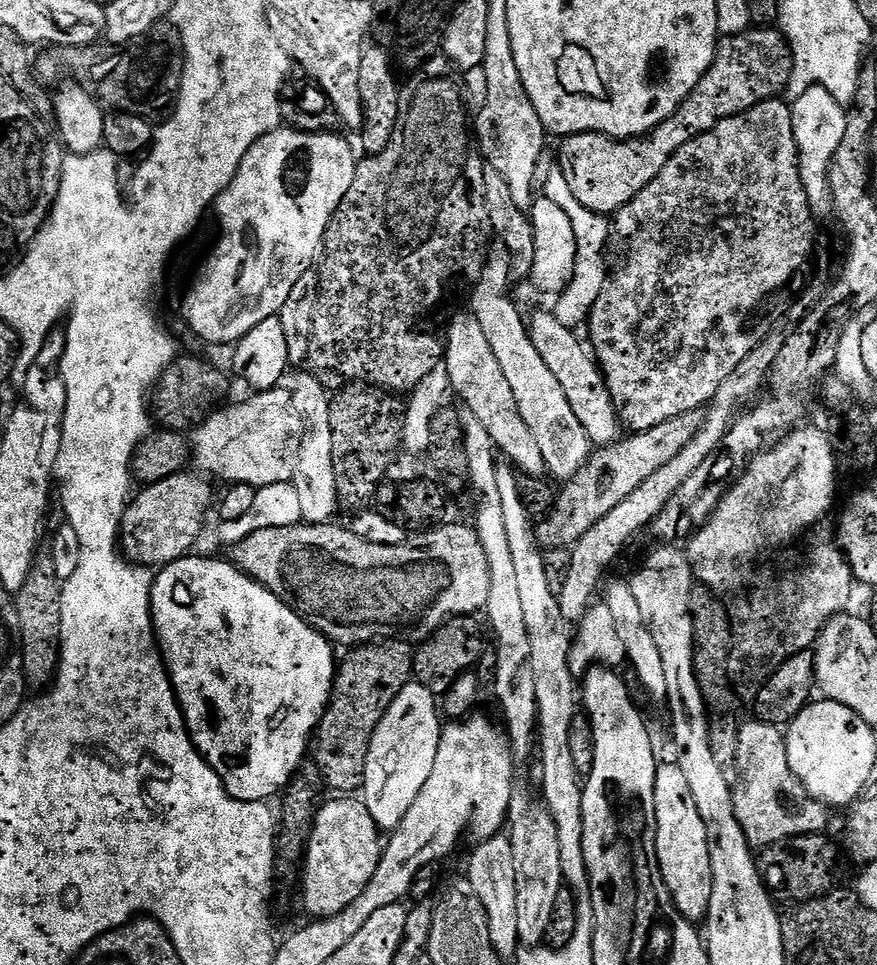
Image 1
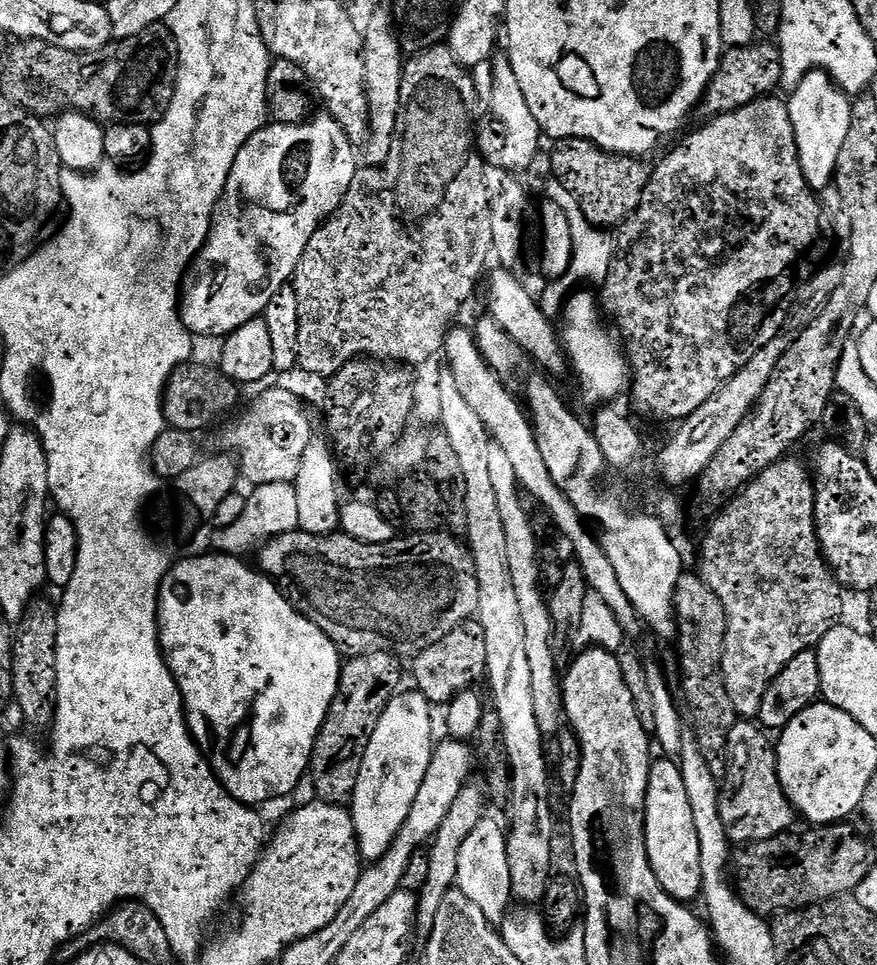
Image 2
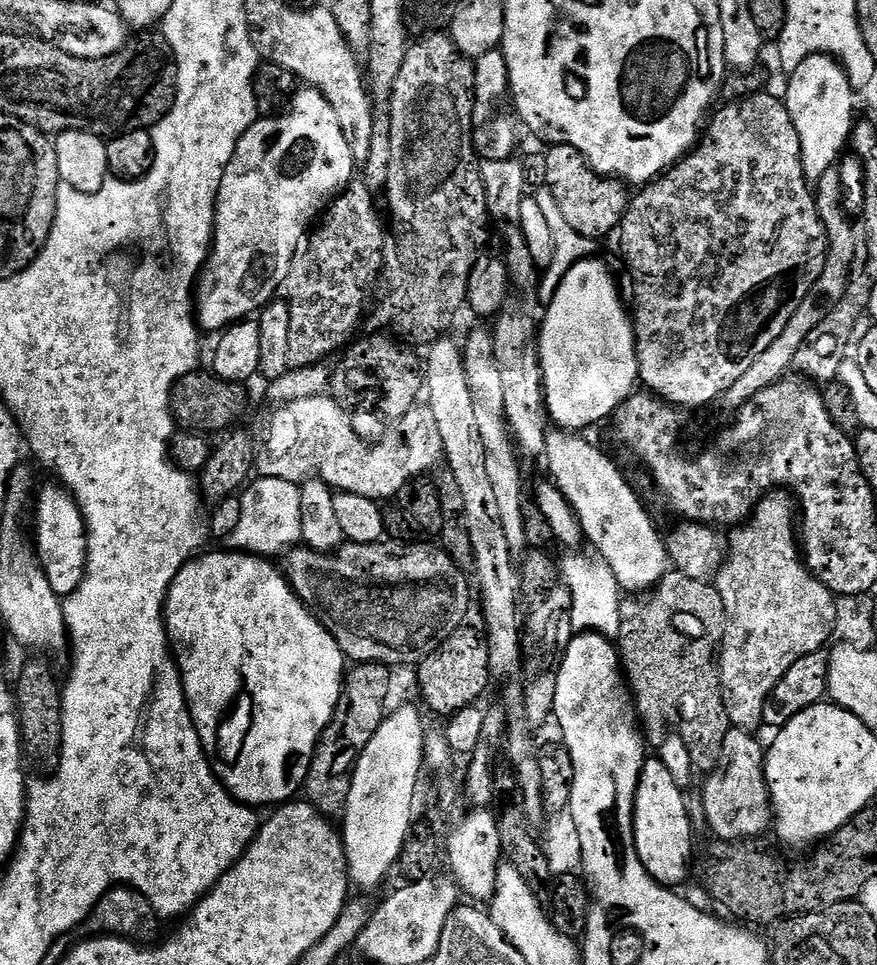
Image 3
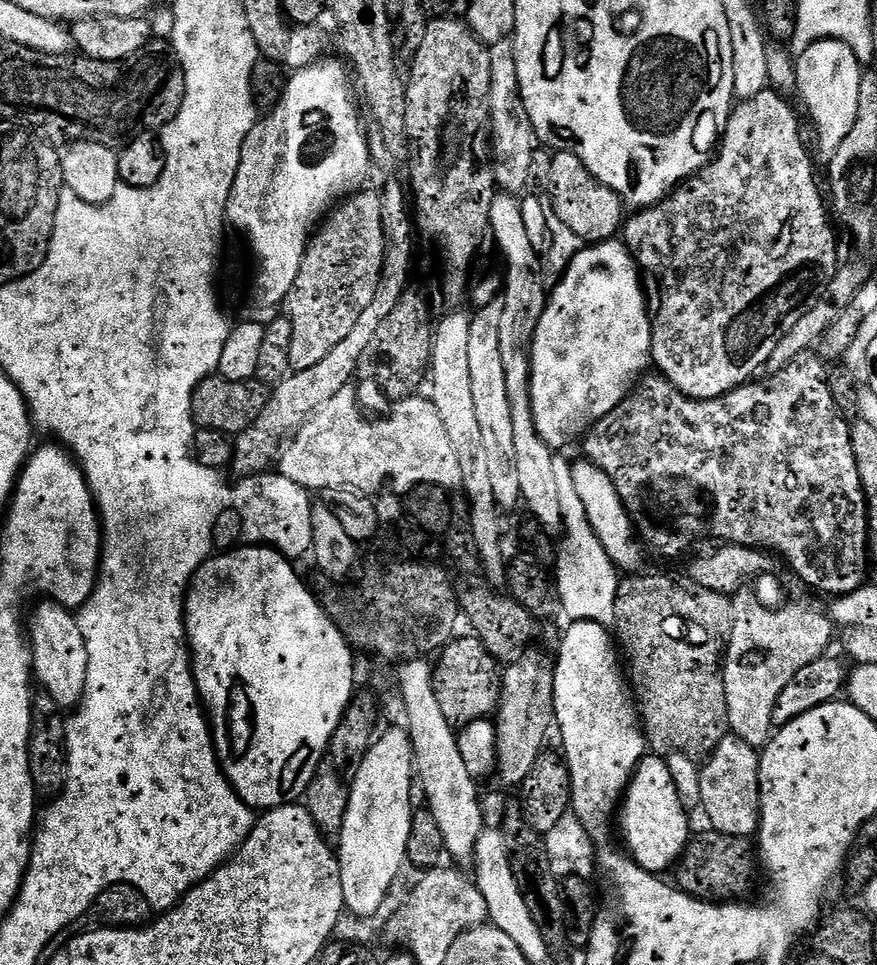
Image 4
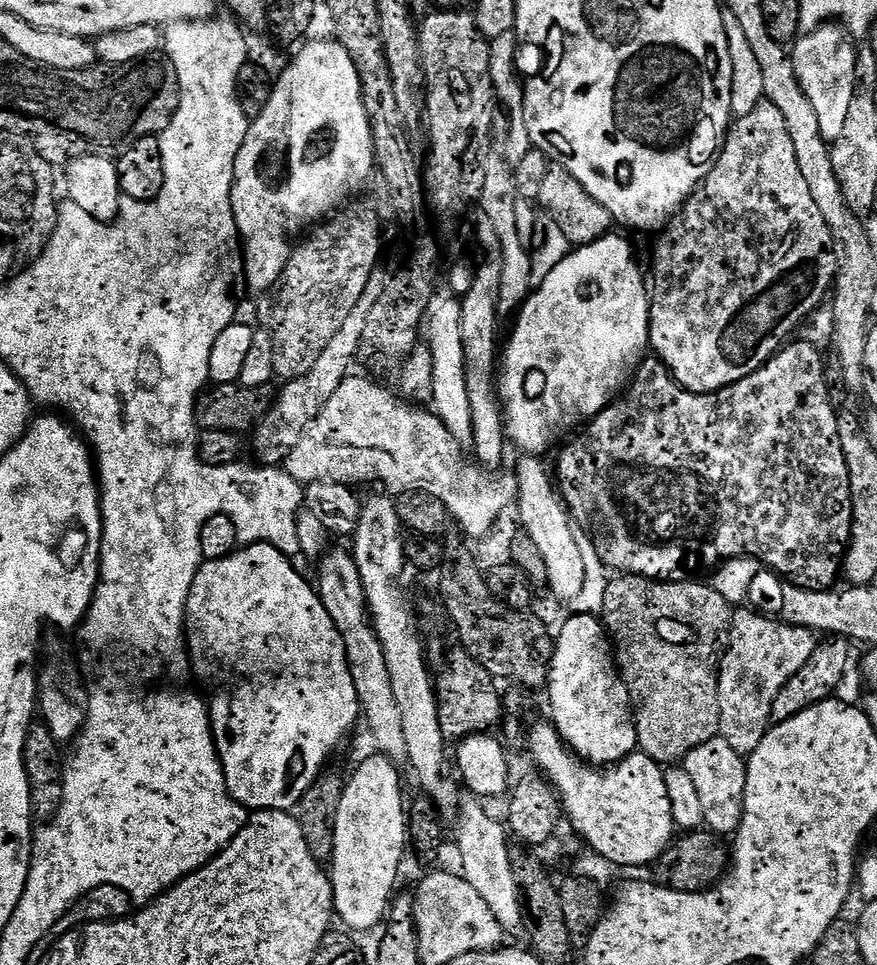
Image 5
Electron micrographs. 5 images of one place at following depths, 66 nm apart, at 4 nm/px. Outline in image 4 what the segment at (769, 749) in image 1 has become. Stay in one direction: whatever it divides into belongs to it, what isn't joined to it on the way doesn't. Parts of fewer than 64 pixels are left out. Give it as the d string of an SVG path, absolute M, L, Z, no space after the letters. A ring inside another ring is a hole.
M726 734L704 762L700 768L700 808L708 815L712 823L709 825L722 834L751 837L760 823L760 757L757 749L737 736Z

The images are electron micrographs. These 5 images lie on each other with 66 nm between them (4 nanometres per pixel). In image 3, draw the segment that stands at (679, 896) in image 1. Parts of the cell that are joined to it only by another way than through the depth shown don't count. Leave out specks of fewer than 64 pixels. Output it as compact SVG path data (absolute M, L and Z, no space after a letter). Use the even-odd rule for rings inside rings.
M658 758L644 761L640 785L636 791L634 826L636 849L642 866L646 866L655 880L665 886L677 886L688 876L688 863L692 860L692 831L694 825L688 816L685 789L674 782L670 770Z

